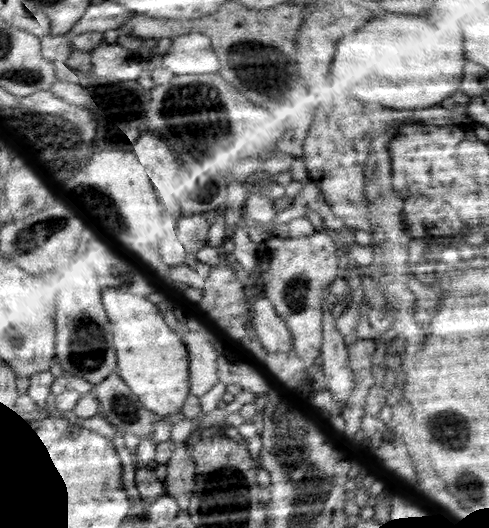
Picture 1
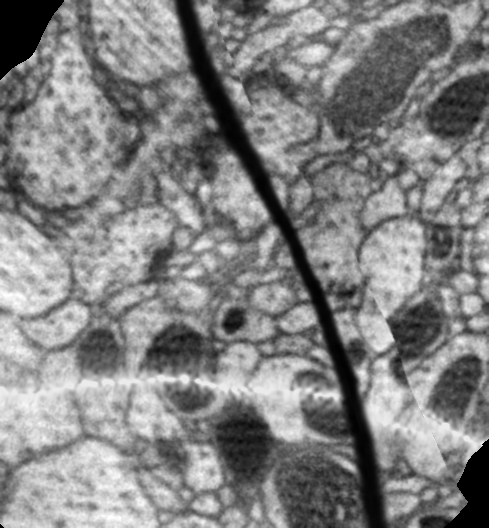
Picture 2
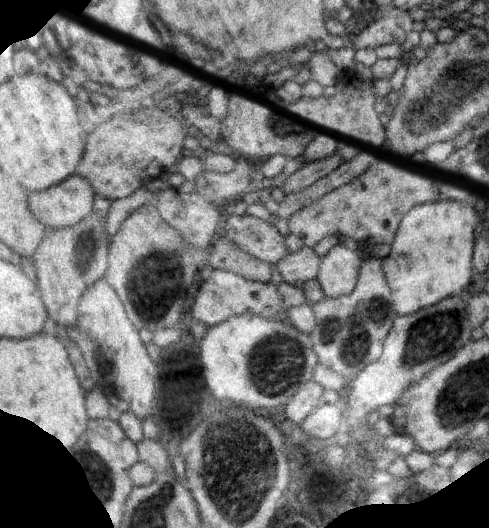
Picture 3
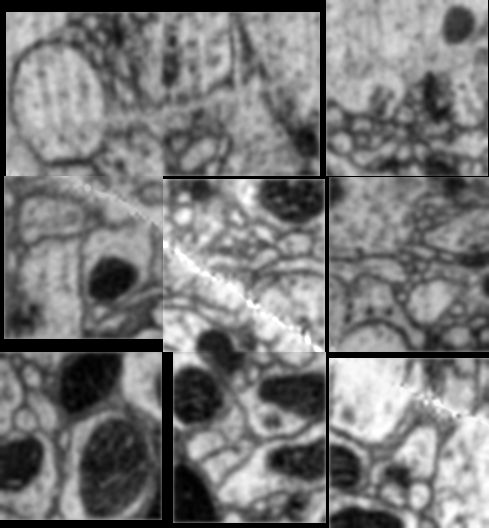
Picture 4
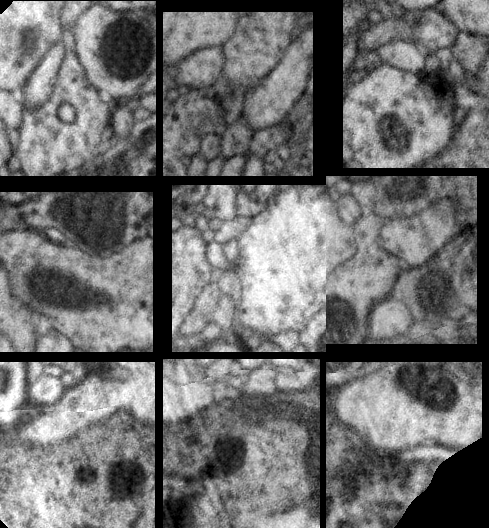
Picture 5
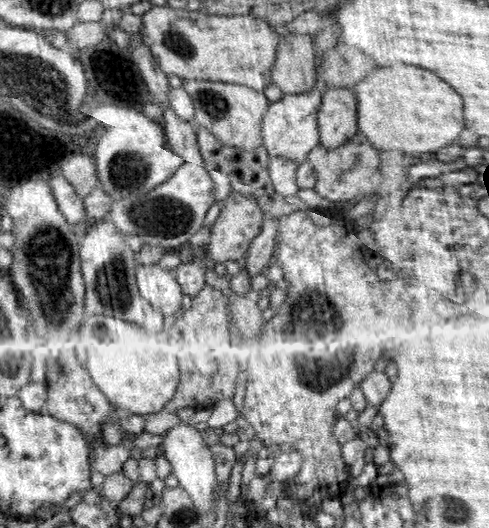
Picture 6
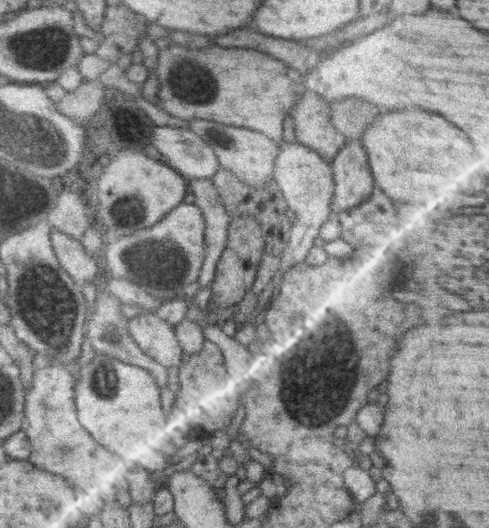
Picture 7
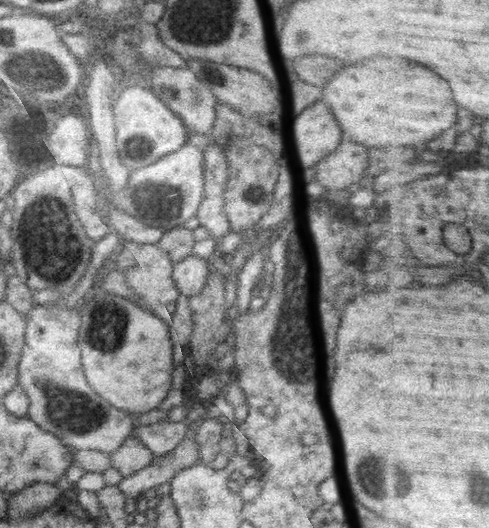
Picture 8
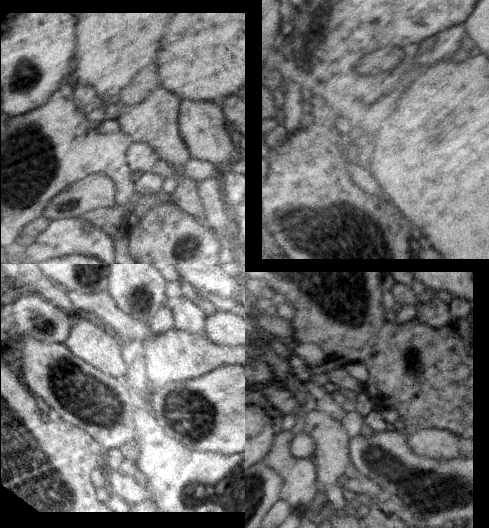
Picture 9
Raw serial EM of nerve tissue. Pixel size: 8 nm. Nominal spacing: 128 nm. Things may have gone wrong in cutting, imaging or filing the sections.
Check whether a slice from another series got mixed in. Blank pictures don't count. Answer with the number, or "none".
5

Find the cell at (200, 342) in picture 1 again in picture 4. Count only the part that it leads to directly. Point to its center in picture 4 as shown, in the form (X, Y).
(428, 299)

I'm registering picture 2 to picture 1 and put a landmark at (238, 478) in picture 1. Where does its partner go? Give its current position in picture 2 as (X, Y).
(432, 113)

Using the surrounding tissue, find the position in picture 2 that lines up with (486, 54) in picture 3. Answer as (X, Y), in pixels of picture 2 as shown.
(424, 24)

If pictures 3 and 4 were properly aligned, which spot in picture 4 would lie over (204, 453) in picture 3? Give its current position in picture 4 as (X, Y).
(91, 428)

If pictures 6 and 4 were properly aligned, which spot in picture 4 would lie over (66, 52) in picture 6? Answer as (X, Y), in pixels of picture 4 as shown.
(73, 444)

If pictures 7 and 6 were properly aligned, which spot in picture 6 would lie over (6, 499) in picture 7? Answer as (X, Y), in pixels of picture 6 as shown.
(15, 450)

